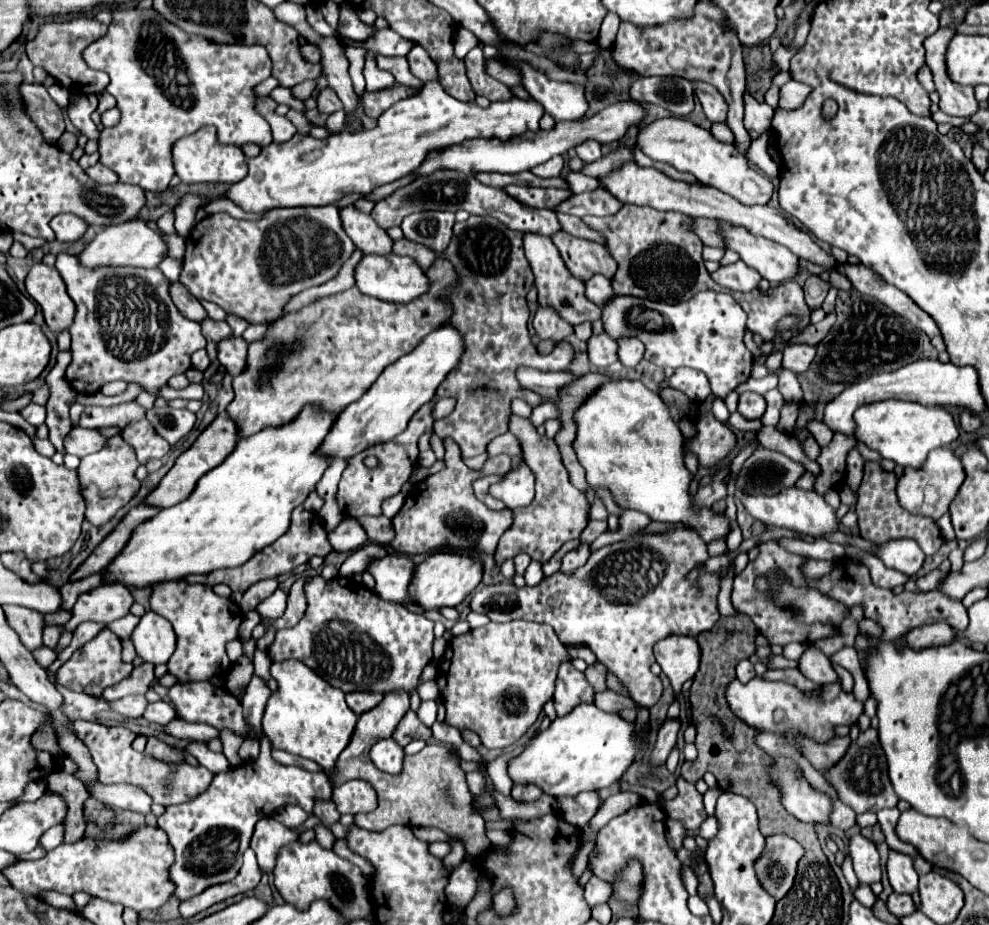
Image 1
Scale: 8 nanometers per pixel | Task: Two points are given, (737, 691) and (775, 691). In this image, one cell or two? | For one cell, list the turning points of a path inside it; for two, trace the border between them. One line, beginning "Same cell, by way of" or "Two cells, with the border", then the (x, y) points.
Same cell, by way of (758, 688)

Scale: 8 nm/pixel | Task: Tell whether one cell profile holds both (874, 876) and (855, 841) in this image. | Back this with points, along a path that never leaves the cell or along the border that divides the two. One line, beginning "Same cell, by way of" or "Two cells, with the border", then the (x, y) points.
Same cell, by way of (864, 861)

